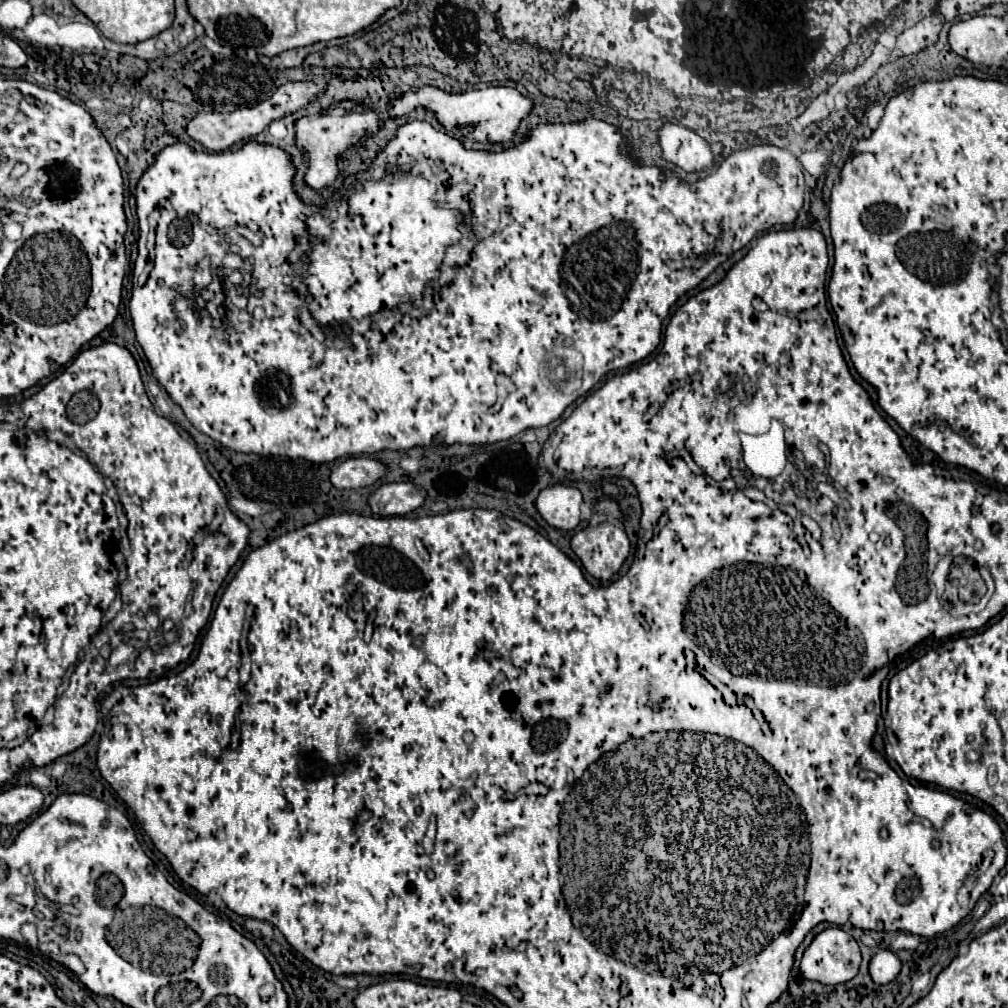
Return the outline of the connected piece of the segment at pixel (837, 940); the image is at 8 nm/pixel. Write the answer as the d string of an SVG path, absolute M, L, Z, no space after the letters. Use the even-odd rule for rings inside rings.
M840 928L820 932L806 948L800 962L804 978L822 980L824 984L848 982L858 974L858 968L860 948L856 940Z

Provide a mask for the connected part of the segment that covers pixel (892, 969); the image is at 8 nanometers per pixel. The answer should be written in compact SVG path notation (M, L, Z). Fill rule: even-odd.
M880 948L872 956L868 970L874 982L892 982L900 972L900 958L896 956L896 952L888 948Z

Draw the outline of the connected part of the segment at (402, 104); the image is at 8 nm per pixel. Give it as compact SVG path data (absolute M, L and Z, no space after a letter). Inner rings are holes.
M426 86L426 88L416 88L412 92L402 94L402 98L394 100L392 116L396 114L406 114L414 110L416 106L424 106L434 112L434 116L442 122L444 128L456 128L458 124L472 124L474 132L470 138L478 142L508 142L512 140L512 130L518 128L520 120L530 114L532 102L524 98L518 90L506 88L506 86L496 86L496 88L482 88L482 90L470 90L464 94L446 94L438 88Z

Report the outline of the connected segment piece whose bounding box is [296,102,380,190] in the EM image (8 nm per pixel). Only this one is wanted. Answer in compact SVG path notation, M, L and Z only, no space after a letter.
M340 102L336 106L330 106L328 112L324 116L318 118L300 118L296 122L296 138L298 144L302 144L308 152L308 160L310 160L310 170L306 174L306 182L320 190L328 184L332 184L336 180L336 154L348 150L356 140L364 138L366 132L372 132L378 128L378 114L368 112L364 106L356 106L352 102Z

